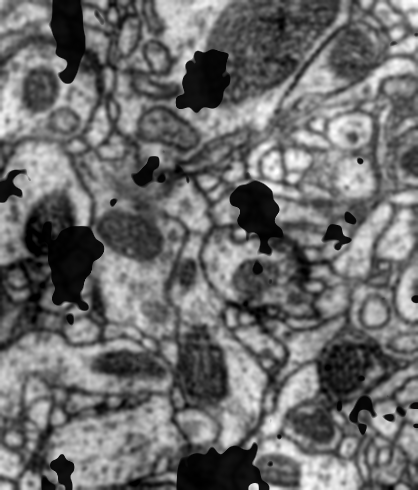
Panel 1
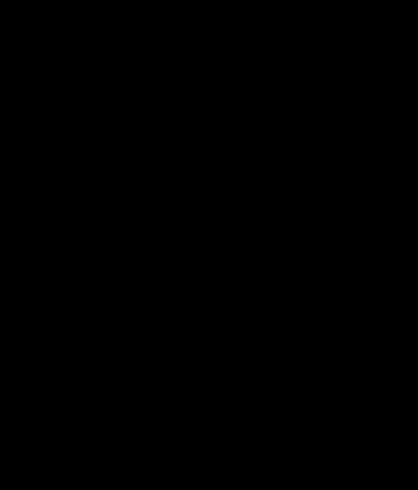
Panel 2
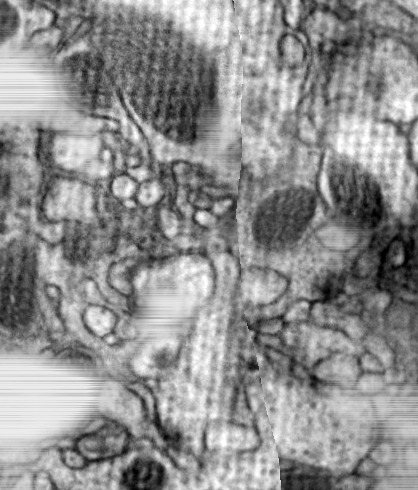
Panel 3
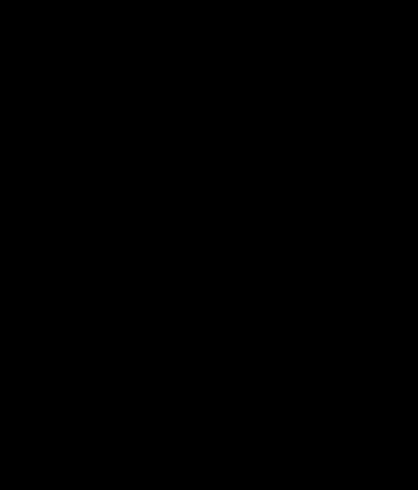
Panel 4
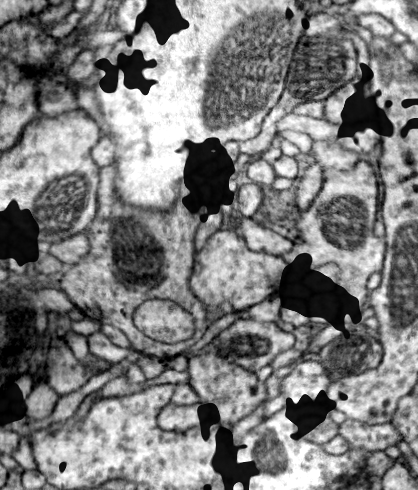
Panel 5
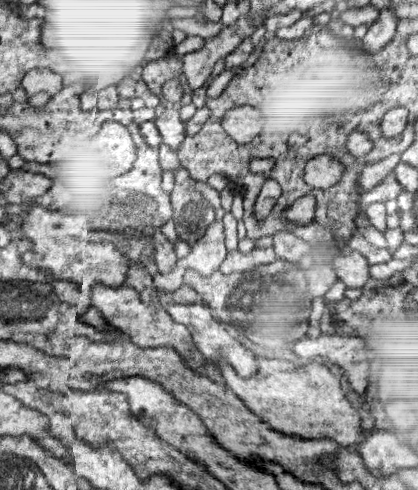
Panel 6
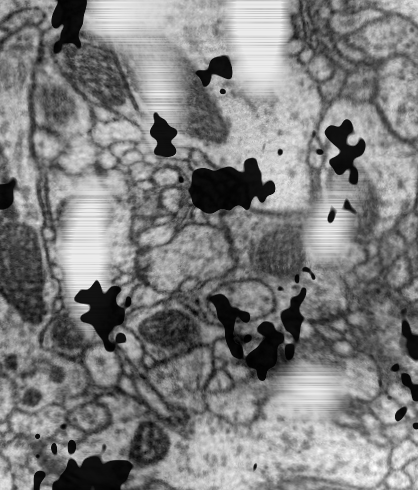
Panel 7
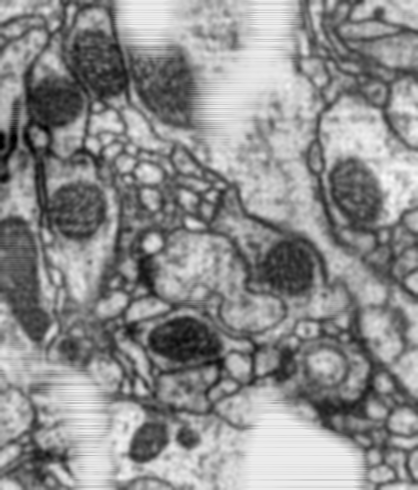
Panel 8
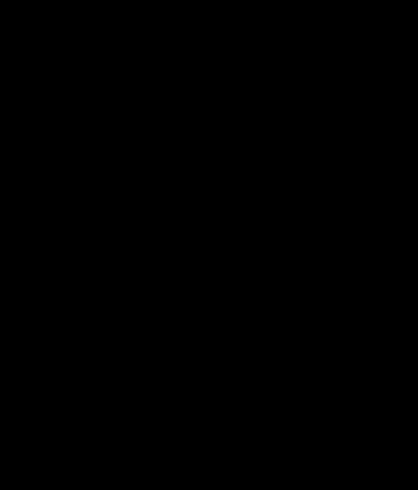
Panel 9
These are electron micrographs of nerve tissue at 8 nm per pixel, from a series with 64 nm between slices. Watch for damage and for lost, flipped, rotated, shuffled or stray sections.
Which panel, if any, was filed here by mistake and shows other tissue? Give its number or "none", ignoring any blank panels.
6

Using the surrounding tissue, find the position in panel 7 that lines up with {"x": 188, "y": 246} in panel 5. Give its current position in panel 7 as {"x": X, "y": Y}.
{"x": 234, "y": 233}

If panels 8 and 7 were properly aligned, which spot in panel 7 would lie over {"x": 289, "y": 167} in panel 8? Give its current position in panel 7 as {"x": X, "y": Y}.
{"x": 292, "y": 165}

